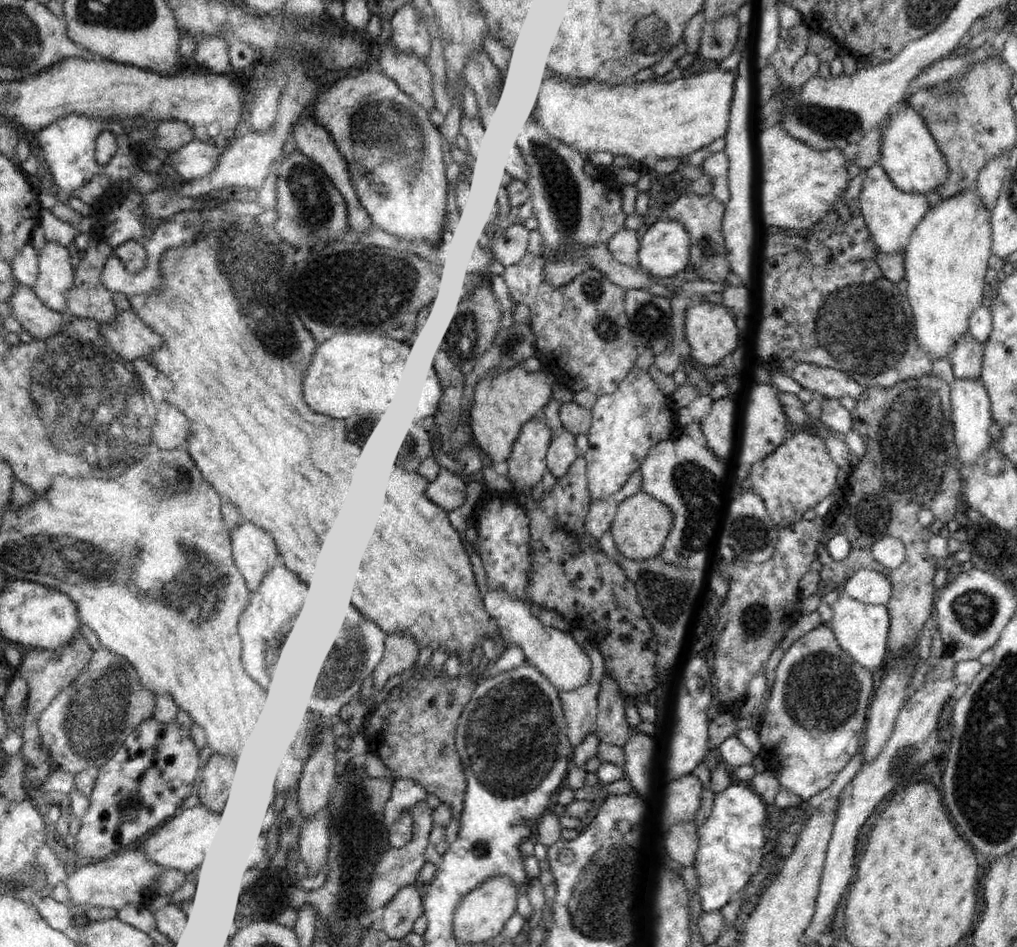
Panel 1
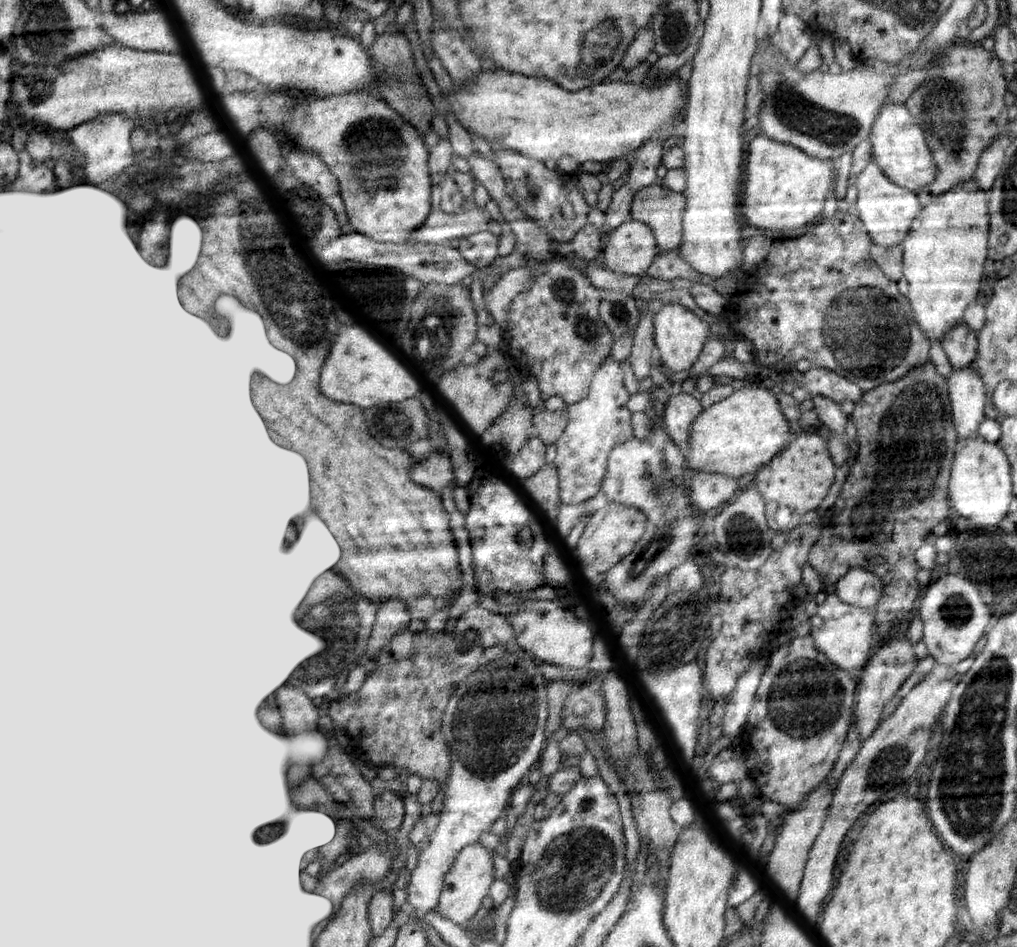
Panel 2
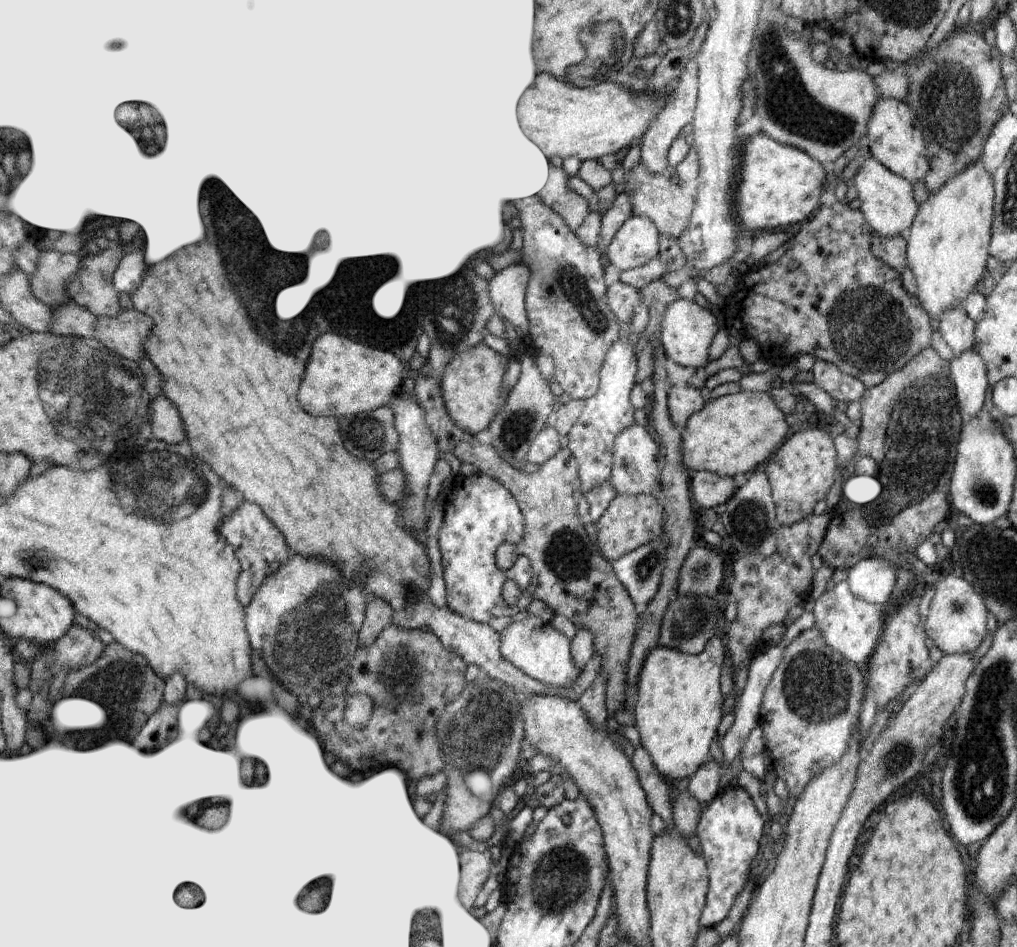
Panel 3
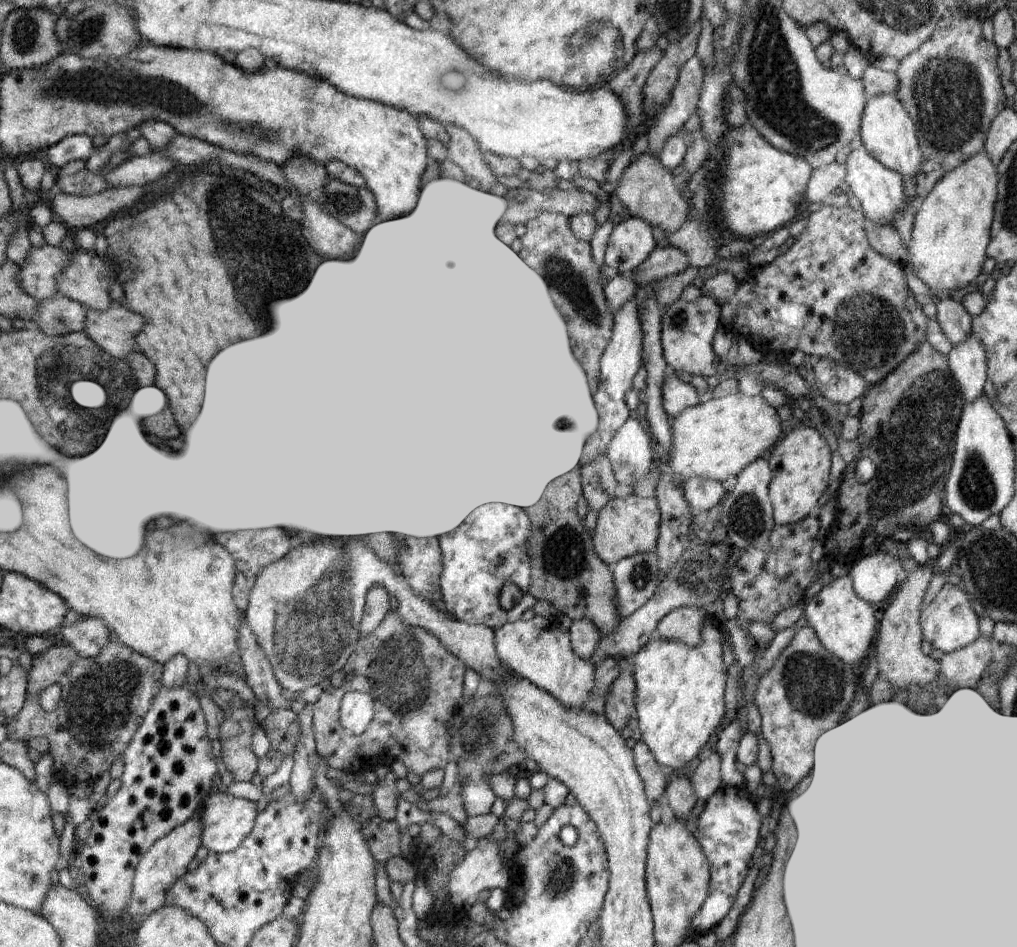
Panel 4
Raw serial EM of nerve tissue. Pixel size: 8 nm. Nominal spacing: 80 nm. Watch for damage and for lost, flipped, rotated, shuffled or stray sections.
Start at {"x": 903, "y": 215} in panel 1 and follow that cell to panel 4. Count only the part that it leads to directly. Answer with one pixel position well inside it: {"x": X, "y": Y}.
{"x": 881, "y": 192}

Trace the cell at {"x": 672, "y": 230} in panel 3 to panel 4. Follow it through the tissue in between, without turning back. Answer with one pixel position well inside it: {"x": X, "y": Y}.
{"x": 647, "y": 189}

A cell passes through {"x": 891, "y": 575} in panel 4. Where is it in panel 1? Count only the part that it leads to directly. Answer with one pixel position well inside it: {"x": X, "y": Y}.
{"x": 866, "y": 586}

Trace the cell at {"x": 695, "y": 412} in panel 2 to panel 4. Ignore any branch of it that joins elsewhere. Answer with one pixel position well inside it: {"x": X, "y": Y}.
{"x": 677, "y": 396}

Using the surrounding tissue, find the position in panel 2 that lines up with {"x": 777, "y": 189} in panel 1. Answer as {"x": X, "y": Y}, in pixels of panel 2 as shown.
{"x": 782, "y": 192}

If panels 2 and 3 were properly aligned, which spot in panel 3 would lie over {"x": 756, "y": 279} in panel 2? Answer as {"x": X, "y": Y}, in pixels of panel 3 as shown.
{"x": 761, "y": 275}

